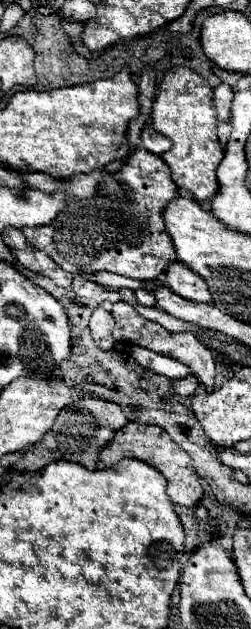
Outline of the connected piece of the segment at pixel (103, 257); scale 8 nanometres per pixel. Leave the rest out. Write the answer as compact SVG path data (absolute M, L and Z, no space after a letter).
M138 148L130 154L128 162L114 174L114 178L130 186L132 204L116 204L102 194L96 194L92 200L72 198L68 208L60 212L52 224L42 228L22 228L22 232L34 248L46 252L70 274L108 270L136 280L154 280L170 262L178 260L160 216L162 208L178 196L178 188L162 158L146 148Z

